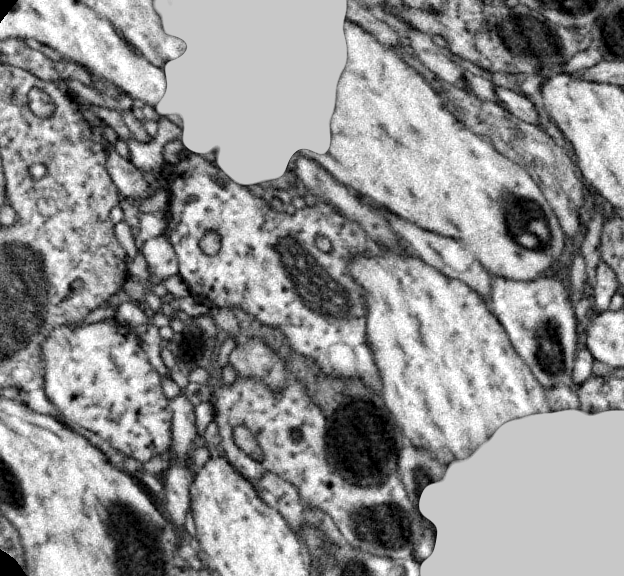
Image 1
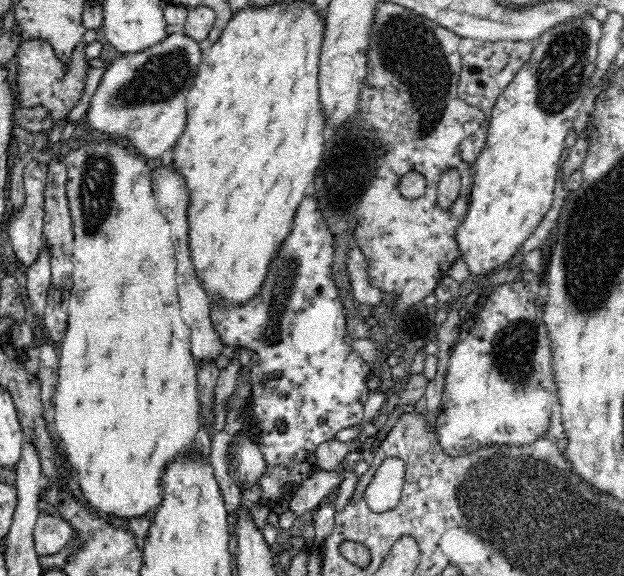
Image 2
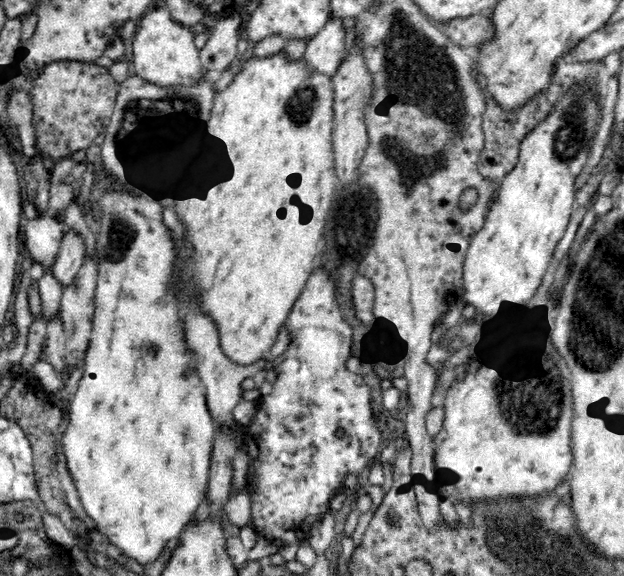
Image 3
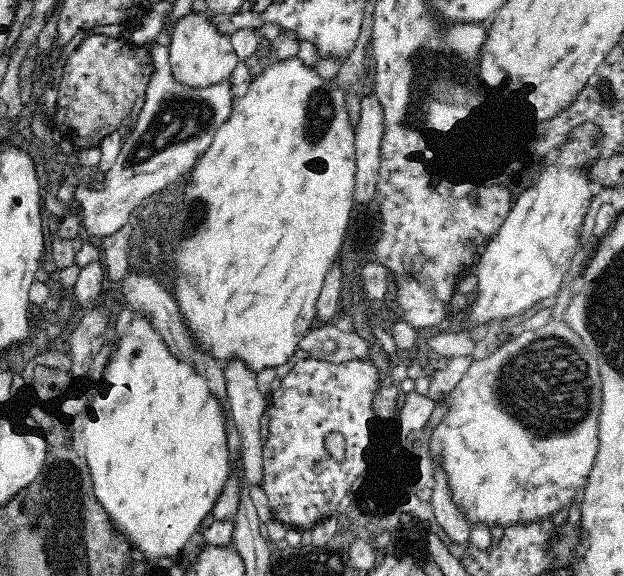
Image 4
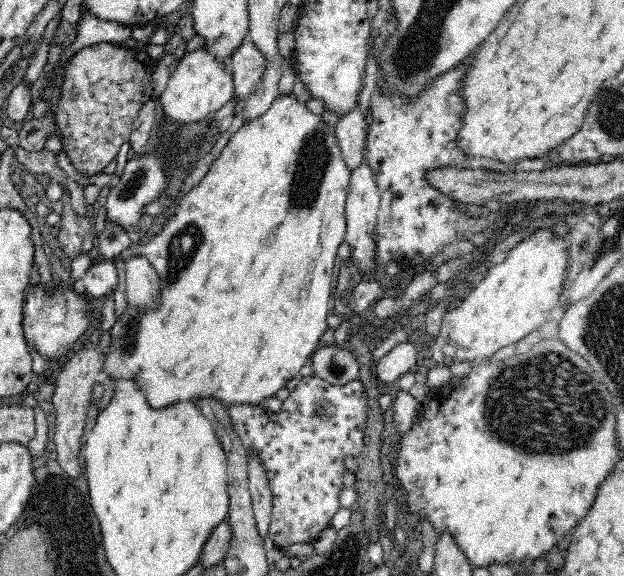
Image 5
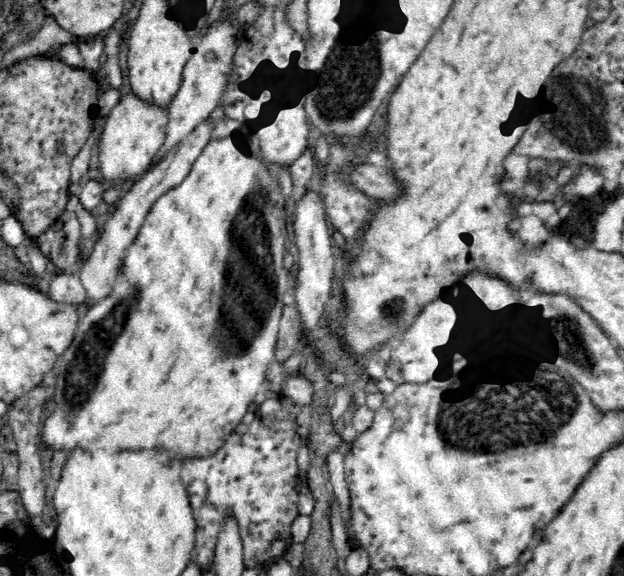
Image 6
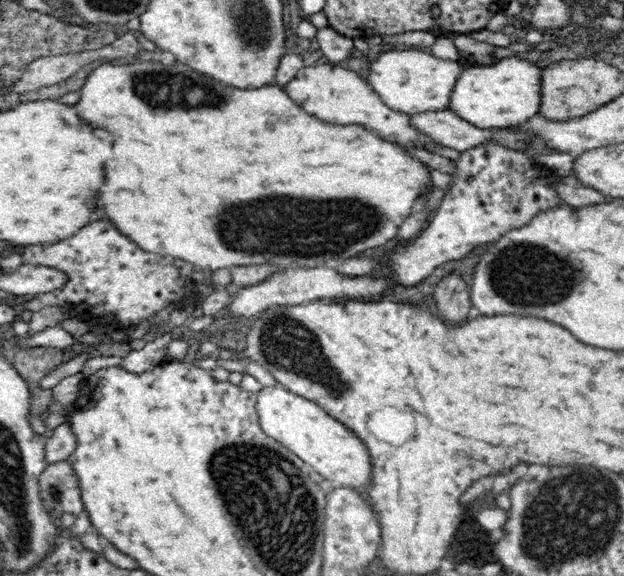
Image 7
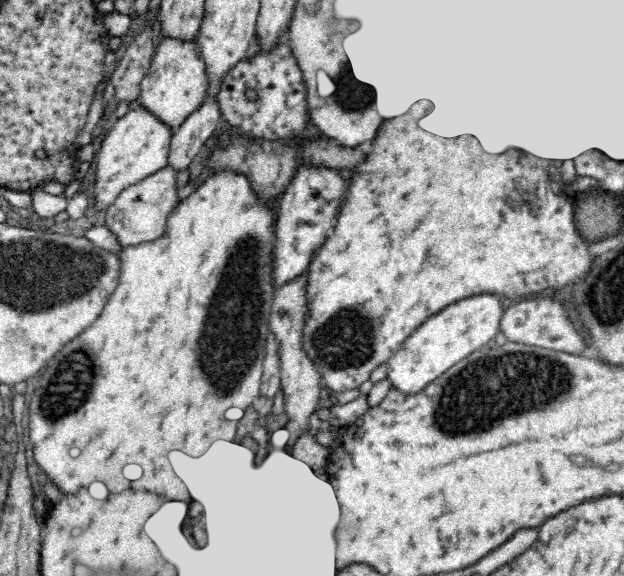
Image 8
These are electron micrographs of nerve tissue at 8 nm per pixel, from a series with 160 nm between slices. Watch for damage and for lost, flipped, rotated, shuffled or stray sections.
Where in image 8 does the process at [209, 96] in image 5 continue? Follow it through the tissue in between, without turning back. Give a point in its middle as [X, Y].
[138, 146]

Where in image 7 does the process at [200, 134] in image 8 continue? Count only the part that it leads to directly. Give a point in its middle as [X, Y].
[447, 130]

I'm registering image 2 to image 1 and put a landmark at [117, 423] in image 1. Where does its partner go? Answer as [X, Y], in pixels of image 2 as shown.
[523, 328]

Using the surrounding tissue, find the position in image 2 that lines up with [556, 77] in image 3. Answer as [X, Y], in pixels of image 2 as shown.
[533, 46]

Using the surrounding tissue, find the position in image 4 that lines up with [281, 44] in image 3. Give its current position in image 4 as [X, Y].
[312, 26]

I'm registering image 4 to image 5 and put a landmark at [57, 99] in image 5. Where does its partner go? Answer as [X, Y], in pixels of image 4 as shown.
[53, 85]

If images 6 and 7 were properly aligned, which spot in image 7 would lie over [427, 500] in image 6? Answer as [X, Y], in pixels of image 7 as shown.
[159, 460]

